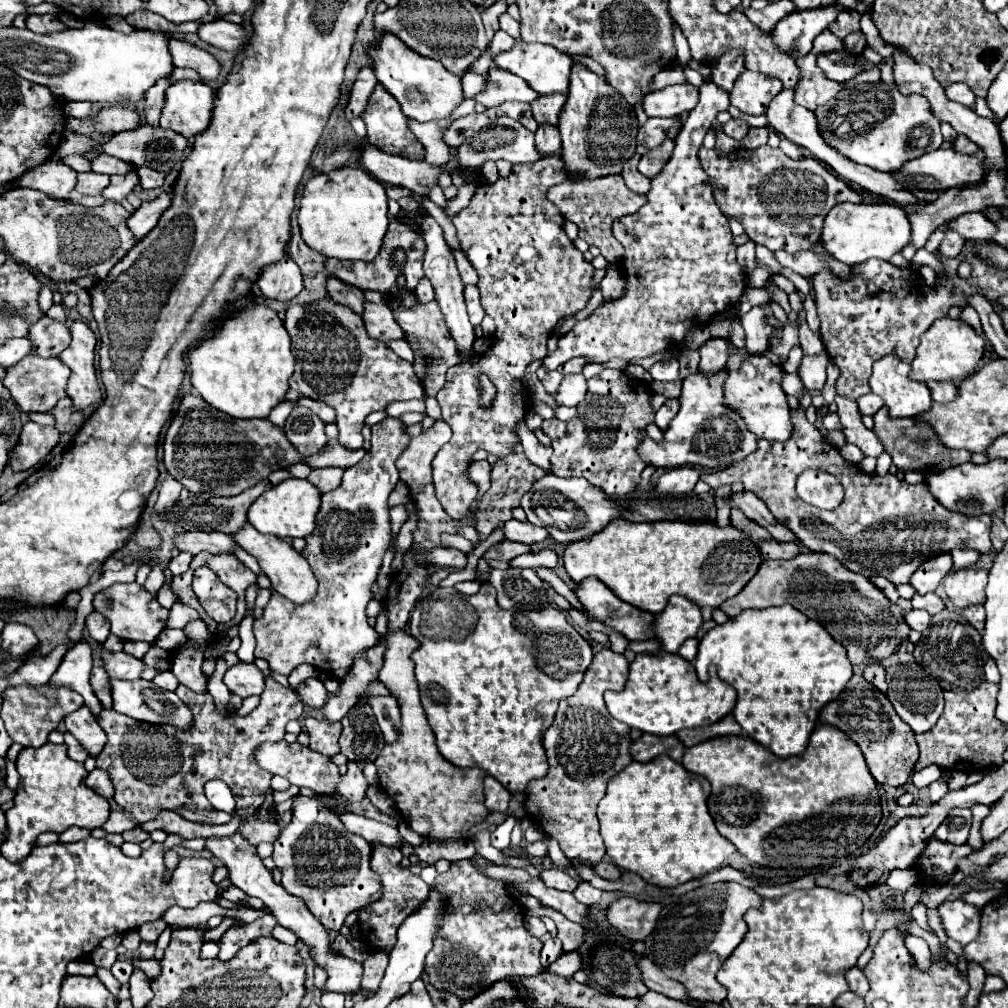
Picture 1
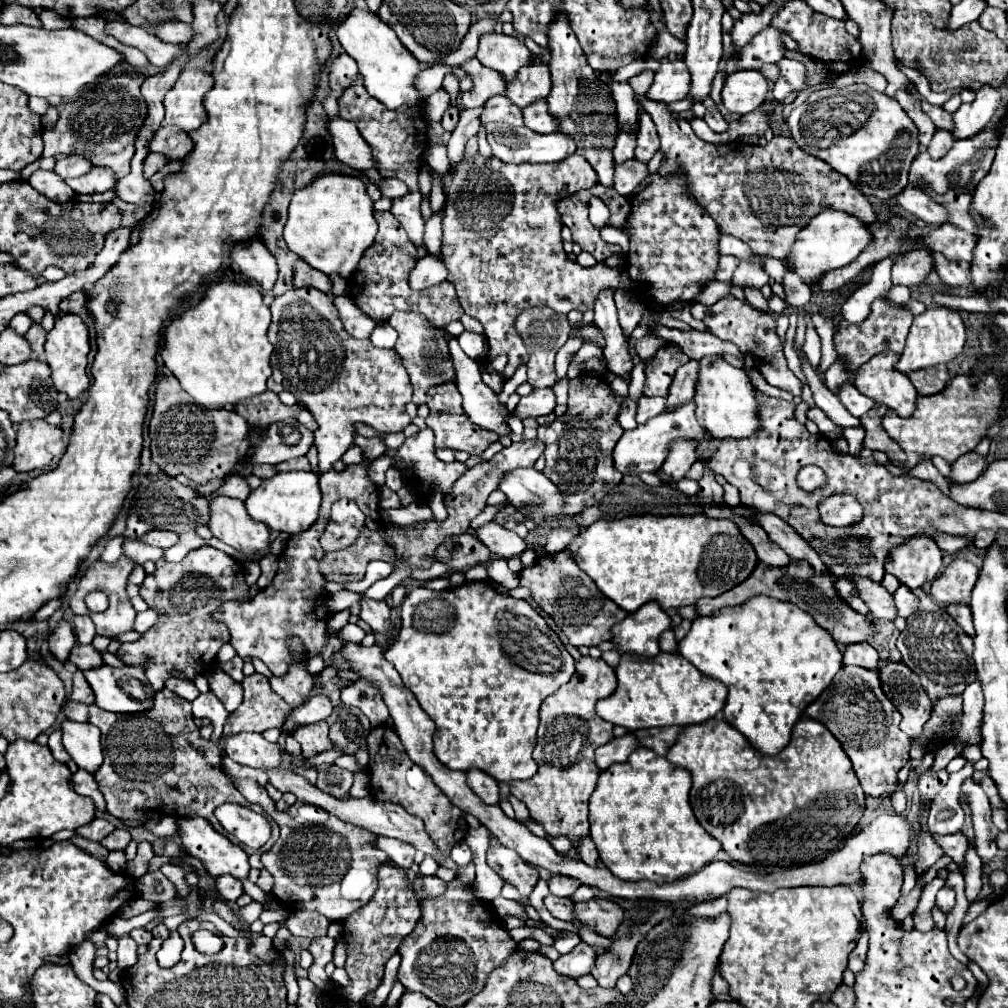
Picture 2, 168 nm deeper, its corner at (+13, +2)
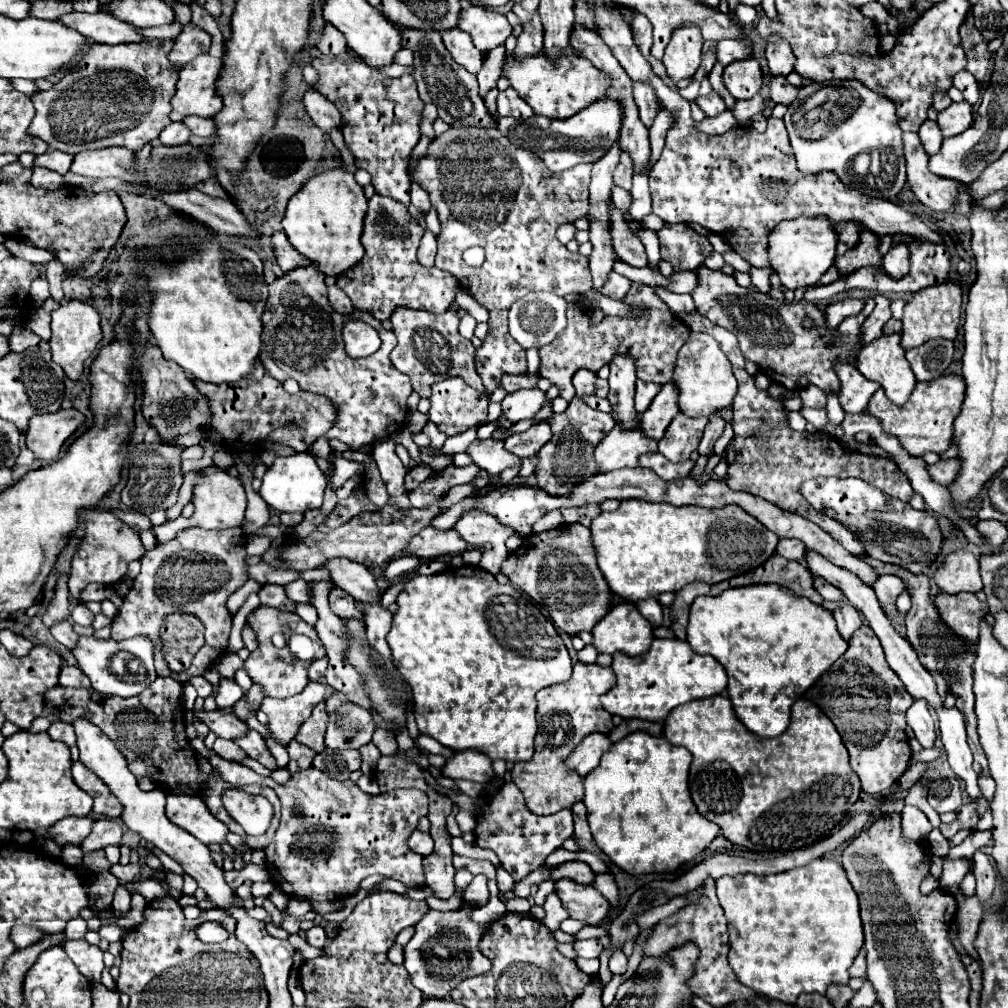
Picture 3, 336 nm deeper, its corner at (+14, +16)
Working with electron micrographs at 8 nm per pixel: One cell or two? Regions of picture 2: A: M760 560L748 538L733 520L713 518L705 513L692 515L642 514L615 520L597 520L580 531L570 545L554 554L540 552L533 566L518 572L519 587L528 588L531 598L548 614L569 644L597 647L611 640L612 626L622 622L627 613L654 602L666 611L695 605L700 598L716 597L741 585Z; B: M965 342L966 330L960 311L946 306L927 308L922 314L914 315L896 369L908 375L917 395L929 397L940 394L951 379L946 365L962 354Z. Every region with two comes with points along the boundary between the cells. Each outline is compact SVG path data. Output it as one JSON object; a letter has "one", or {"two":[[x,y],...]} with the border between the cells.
{"A":{"two":[[568,547],[576,565],[593,581],[604,595],[626,613]]},"B":{"two":[[945,365],[942,362],[932,364],[913,369],[907,374]]}}

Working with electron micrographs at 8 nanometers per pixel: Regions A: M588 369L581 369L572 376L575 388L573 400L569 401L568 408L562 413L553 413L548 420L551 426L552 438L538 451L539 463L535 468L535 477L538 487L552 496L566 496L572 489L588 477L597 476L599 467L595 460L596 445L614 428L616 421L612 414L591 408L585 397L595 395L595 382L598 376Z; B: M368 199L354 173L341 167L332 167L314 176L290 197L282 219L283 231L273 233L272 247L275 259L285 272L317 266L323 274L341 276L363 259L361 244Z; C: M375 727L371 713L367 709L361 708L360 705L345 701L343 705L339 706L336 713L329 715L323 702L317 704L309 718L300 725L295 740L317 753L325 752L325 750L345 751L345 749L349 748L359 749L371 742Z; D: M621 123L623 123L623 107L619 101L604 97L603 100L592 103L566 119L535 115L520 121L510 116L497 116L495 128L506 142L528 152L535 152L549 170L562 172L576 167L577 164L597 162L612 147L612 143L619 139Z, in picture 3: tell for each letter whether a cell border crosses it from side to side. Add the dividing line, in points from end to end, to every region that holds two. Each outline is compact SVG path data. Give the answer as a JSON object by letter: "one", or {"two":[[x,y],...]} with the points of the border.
{"A":"one","B":{"two":[[283,230],[288,242],[314,265]]},"C":{"two":[[329,715],[323,740],[326,749]]},"D":"one"}

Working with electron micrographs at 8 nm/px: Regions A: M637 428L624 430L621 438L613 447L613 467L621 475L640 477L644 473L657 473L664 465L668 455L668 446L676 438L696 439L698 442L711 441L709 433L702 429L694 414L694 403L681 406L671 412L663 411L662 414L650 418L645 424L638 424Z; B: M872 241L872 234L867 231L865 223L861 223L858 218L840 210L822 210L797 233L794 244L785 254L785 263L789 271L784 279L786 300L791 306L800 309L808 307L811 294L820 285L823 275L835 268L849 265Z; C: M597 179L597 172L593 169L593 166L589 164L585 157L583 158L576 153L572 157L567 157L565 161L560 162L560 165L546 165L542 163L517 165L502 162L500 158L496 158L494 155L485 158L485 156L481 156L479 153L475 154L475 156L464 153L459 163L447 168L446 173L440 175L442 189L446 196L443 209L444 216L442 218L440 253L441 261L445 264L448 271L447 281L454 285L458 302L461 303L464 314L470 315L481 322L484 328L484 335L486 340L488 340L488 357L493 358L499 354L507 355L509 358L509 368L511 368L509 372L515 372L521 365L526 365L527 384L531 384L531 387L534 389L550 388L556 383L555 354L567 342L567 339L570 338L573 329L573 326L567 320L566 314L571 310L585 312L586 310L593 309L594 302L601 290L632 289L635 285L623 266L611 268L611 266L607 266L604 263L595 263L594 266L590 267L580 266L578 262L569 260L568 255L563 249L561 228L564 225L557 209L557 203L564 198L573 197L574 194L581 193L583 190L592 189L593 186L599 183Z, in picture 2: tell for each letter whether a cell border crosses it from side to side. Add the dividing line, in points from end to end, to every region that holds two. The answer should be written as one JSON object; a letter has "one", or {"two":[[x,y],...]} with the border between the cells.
{"A":"one","B":{"two":[[789,272],[793,272],[812,290]]},"C":{"two":[[565,315],[550,306],[527,306],[516,316],[513,328],[524,345],[526,364]]}}

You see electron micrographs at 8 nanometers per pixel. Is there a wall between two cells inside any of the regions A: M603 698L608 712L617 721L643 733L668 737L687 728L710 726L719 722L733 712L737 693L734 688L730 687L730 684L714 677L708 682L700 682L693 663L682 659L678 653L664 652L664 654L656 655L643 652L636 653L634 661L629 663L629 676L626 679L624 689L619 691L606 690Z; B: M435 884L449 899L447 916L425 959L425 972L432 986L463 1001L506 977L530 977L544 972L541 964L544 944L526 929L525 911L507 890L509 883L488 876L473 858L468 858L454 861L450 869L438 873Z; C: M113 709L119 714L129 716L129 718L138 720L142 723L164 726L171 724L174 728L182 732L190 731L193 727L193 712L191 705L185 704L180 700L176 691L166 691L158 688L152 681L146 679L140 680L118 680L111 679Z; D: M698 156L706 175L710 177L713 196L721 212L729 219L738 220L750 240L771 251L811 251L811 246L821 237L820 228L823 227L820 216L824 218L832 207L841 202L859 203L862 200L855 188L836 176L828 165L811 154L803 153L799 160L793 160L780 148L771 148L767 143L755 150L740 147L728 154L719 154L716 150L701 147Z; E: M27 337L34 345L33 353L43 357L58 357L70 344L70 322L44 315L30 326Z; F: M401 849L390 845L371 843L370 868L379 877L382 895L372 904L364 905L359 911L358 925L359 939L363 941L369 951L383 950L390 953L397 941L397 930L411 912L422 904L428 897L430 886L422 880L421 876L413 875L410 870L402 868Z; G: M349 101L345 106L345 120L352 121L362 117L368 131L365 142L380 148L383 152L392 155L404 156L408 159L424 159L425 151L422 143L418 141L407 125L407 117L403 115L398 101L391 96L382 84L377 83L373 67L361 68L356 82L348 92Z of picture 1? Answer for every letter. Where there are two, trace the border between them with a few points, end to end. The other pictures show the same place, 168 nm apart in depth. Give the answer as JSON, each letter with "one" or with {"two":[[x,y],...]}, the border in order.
{"A":"one","B":"one","C":"one","D":"one","E":"one","F":"one","G":{"two":[[376,82],[369,99],[361,115]]}}

